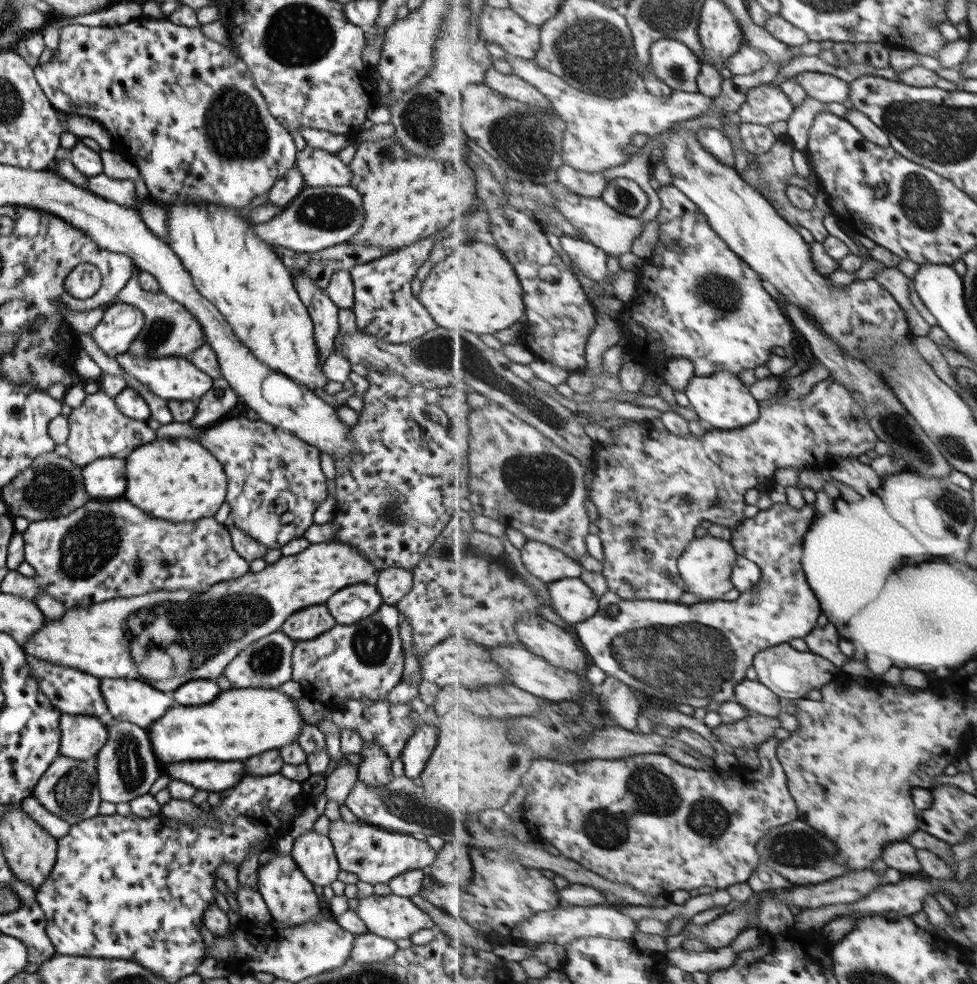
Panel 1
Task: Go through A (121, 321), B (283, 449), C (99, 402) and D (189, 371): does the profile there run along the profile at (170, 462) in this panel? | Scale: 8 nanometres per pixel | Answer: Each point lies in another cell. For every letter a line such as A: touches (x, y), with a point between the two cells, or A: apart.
A: apart
B: touches (217, 462)
C: touches (138, 446)
D: apart

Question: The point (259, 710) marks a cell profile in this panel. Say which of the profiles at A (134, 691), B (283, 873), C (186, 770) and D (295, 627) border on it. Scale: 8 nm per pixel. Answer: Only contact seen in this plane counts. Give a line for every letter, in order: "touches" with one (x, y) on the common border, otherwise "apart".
A: touches (158, 717)
B: apart
C: touches (202, 759)
D: apart

